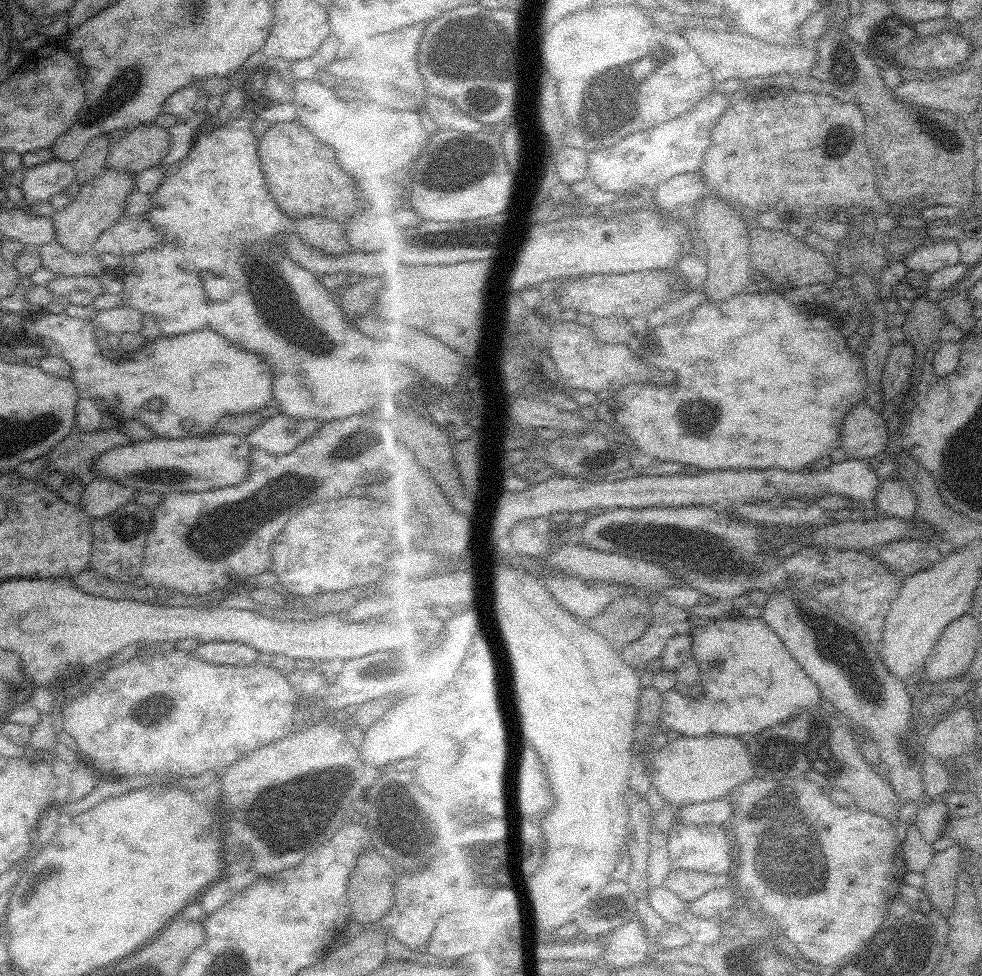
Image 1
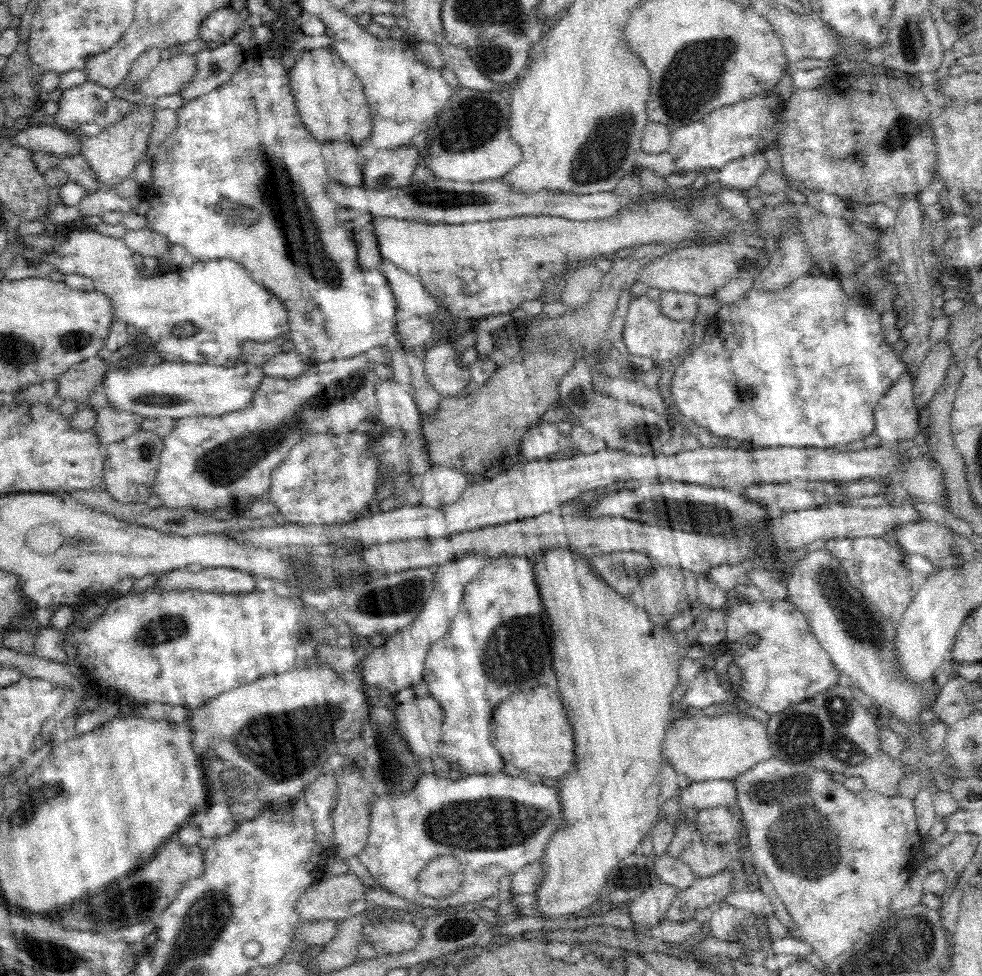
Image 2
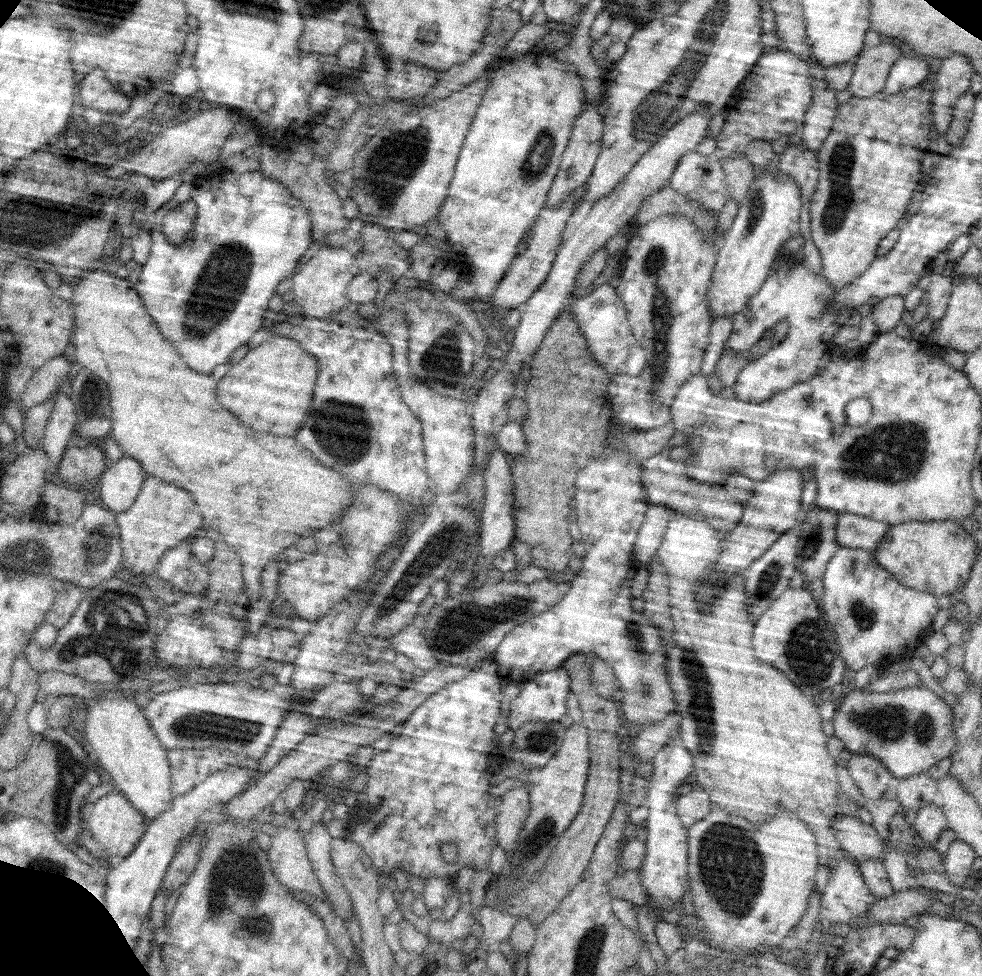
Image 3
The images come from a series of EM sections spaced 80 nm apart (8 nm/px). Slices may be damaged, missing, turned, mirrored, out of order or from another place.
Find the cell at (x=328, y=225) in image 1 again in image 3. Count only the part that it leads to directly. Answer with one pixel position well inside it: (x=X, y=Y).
(x=852, y=531)

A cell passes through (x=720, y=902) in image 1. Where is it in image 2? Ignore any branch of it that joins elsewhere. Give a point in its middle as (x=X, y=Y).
(x=712, y=889)

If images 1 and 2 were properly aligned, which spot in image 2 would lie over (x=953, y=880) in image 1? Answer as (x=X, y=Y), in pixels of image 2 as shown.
(x=963, y=871)

